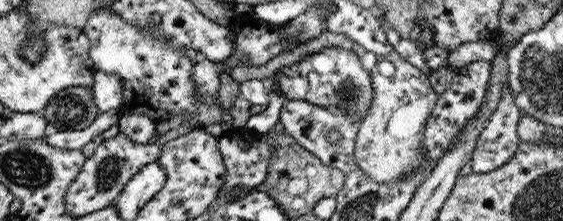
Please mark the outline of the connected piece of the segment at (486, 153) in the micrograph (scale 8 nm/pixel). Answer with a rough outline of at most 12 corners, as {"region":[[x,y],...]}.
{"region":[[506,78],[470,161],[474,173],[502,167],[516,153],[523,116]]}

